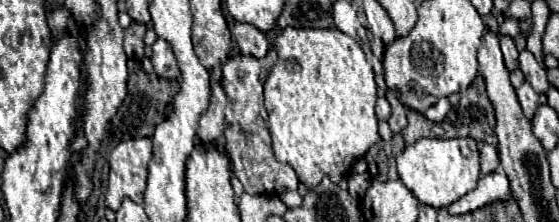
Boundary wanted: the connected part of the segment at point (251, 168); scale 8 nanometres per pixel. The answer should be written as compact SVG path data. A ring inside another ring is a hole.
M271 48L263 58L239 54L229 58L223 66L223 88L227 94L223 148L231 158L233 174L241 180L247 194L277 194L283 188L295 190L299 184L295 170L289 164L277 162L271 148L271 136L267 128L269 122L263 106L263 84L275 64L277 52L275 48Z

